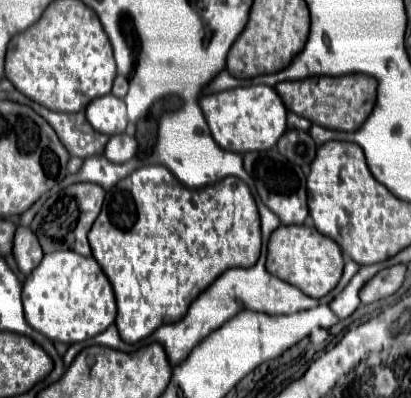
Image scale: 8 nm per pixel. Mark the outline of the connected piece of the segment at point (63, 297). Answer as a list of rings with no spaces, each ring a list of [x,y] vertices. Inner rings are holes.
[[[75,252],[45,254],[23,282],[23,312],[27,324],[53,342],[83,342],[101,334],[115,320],[115,296],[107,276],[93,258]]]

